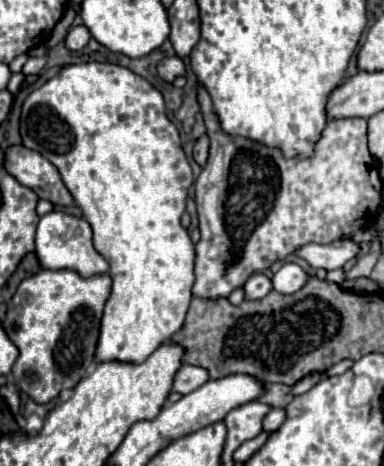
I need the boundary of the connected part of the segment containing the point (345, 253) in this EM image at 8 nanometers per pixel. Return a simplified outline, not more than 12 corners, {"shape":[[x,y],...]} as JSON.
{"shape":[[353,240],[305,244],[295,256],[311,268],[335,270],[357,256]]}

